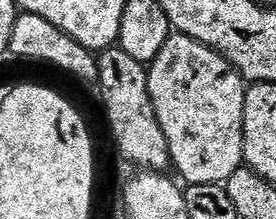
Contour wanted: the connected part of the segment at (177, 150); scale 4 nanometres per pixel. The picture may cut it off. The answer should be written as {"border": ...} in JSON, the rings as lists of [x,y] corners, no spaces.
{"border":[[[170,34],[167,45],[159,49],[159,57],[148,64],[150,97],[155,117],[166,135],[172,166],[186,184],[226,183],[245,163],[243,149],[243,109],[246,80],[217,51],[186,35]]]}

